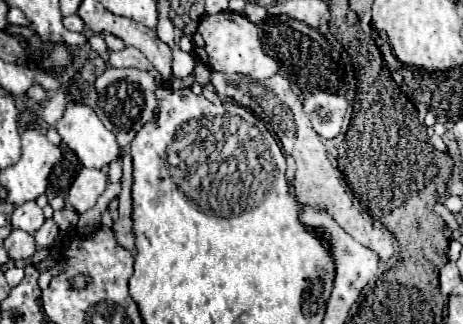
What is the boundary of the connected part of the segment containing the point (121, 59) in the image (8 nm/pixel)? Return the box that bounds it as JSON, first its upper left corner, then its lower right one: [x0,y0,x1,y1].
[108,47,162,83]

